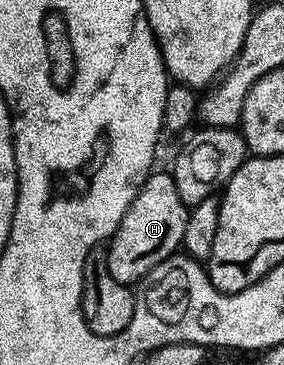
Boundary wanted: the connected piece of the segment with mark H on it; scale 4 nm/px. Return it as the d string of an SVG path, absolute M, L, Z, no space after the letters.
M155 170L108 240L105 248L108 273L121 283L137 284L149 271L156 269L160 261L169 259L181 248L187 214L188 204L180 197L173 174L169 170Z

